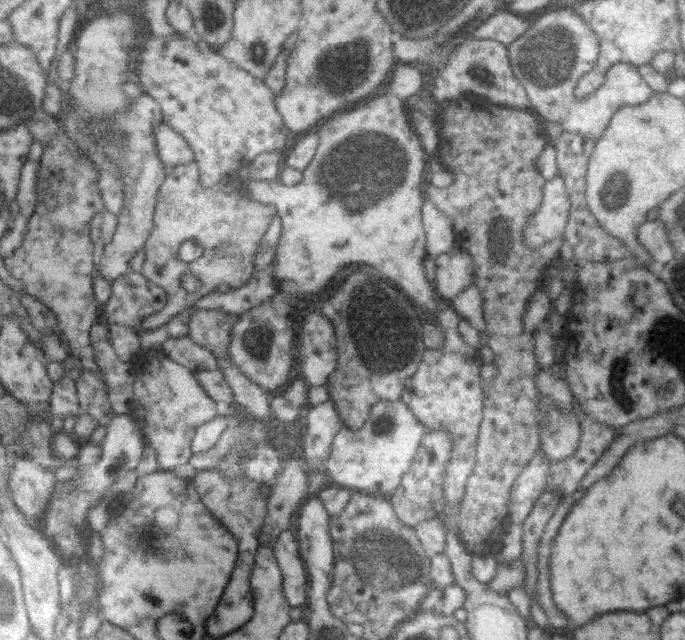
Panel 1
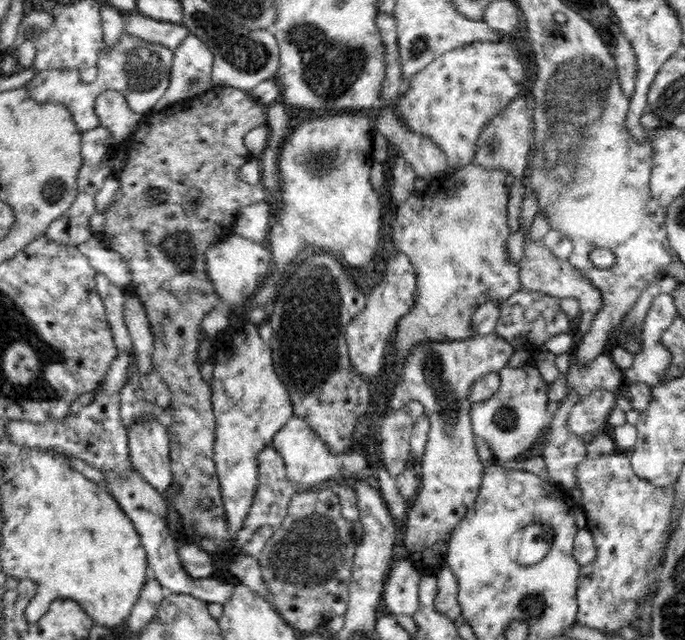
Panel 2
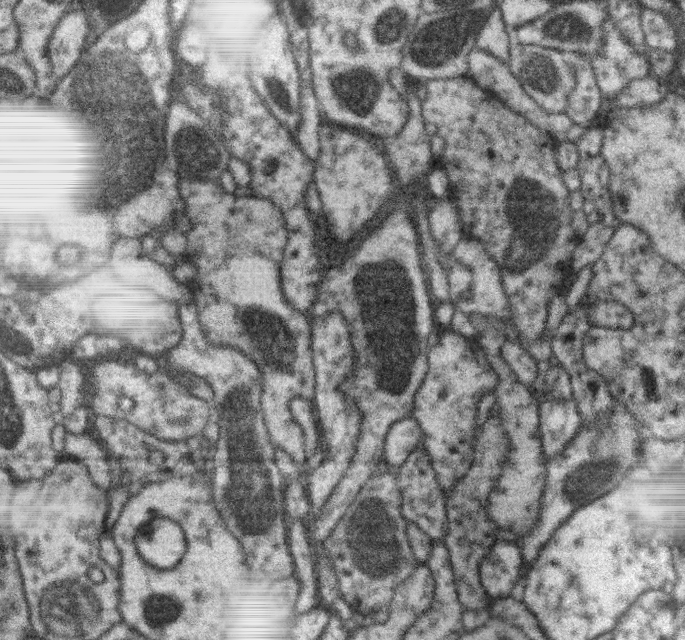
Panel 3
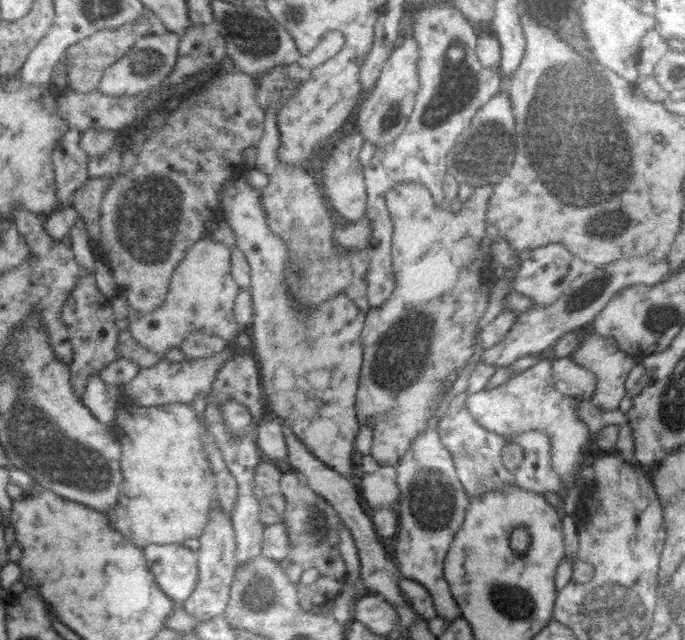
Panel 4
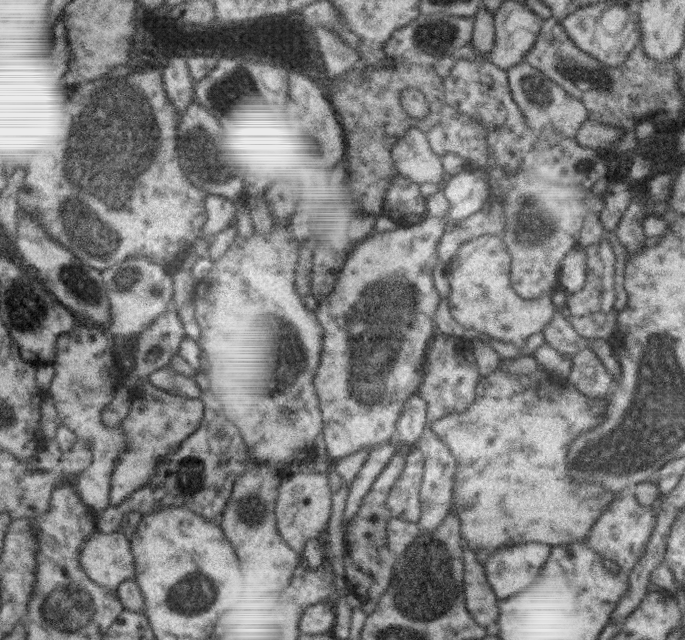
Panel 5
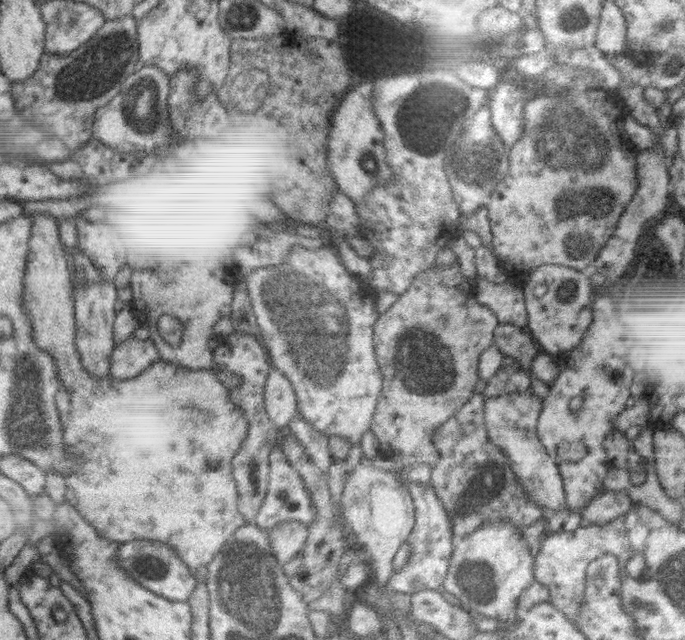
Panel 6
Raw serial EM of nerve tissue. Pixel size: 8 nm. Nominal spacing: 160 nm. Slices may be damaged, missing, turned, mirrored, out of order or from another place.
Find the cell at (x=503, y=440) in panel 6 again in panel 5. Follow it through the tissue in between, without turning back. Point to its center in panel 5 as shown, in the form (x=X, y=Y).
(x=158, y=422)

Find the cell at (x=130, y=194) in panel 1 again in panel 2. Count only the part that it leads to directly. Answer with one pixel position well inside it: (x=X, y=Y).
(x=539, y=272)

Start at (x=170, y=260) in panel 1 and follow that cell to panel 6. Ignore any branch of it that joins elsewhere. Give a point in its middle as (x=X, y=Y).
(x=429, y=342)

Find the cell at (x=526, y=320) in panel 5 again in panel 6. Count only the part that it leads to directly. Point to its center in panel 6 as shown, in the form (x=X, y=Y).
(x=193, y=284)

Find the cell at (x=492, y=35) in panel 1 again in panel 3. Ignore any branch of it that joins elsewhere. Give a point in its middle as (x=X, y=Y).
(x=576, y=27)

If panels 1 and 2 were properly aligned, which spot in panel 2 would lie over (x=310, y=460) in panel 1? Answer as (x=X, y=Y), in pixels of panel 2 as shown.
(x=380, y=466)

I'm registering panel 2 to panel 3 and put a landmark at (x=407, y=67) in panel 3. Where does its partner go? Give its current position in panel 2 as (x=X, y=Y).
(x=274, y=71)

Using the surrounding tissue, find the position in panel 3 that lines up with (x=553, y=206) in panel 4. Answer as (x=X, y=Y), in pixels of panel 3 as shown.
(x=137, y=208)

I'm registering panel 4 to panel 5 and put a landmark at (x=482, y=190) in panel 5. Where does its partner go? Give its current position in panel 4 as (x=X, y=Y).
(x=207, y=185)

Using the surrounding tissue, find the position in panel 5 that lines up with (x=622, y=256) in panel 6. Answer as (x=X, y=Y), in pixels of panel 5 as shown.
(x=60, y=261)

